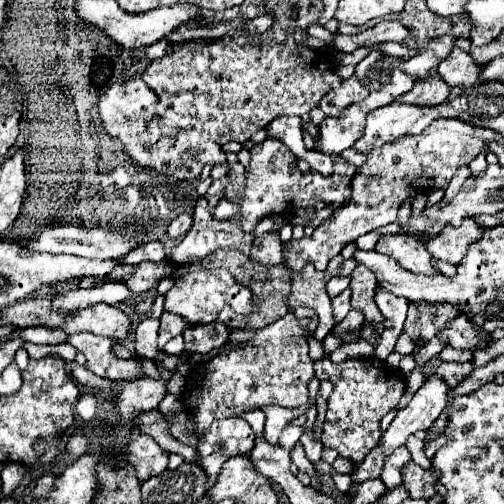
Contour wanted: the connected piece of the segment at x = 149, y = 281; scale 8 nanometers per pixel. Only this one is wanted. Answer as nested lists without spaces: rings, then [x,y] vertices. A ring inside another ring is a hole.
[[[162,261],[162,263],[140,263],[138,271],[134,275],[124,277],[124,283],[128,283],[128,287],[132,291],[136,291],[136,293],[150,291],[170,271],[172,271],[172,263],[170,261]]]

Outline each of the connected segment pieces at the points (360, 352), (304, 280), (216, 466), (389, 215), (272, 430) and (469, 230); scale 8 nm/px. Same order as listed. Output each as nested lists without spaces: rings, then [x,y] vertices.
[[[361,339],[352,343],[344,343],[330,355],[330,360],[333,363],[338,364],[347,358],[368,358],[370,356],[372,357],[373,354],[374,347],[364,341],[364,339]]]
[[[306,265],[302,273],[292,273],[290,275],[290,295],[286,297],[288,307],[312,307],[318,317],[320,317],[320,327],[316,327],[314,337],[324,339],[332,327],[334,327],[334,317],[332,317],[332,307],[330,307],[330,297],[326,293],[326,281],[332,275],[328,271],[316,271],[312,265]]]
[[[222,419],[214,421],[210,429],[200,437],[198,455],[200,467],[208,475],[208,487],[214,485],[222,465],[234,457],[248,453],[254,447],[254,431],[244,419]]]
[[[436,119],[420,135],[408,135],[398,139],[394,145],[374,149],[352,179],[352,193],[346,199],[346,205],[340,205],[332,217],[322,221],[320,227],[314,229],[312,237],[302,237],[298,241],[292,239],[290,244],[285,245],[286,265],[300,271],[310,261],[316,269],[326,269],[328,261],[336,257],[348,243],[356,241],[364,233],[394,223],[400,205],[408,197],[432,189],[446,189],[454,173],[462,165],[476,159],[478,153],[488,151],[488,143],[492,141],[502,145],[502,137],[498,137],[498,133],[490,133],[490,129],[474,129],[474,125],[466,125],[466,121],[458,119]]]
[[[267,405],[260,409],[266,414],[264,437],[266,437],[266,441],[270,441],[272,445],[276,445],[280,441],[282,431],[286,429],[286,427],[284,427],[284,418],[283,421],[280,422],[280,412],[281,410],[284,411],[284,408],[278,405]]]
[[[470,217],[462,219],[460,227],[446,223],[444,229],[426,243],[426,249],[430,249],[436,259],[444,259],[458,265],[466,255],[468,245],[482,237],[482,231],[484,229],[480,229]]]

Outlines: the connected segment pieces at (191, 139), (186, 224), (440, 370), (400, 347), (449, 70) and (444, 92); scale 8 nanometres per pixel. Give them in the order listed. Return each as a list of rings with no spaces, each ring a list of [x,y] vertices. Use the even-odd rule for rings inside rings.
[[[130,79],[130,81],[126,81],[126,83],[114,83],[114,85],[112,85],[112,87],[108,87],[108,89],[104,89],[104,91],[102,91],[102,95],[100,95],[100,117],[102,117],[102,125],[104,125],[104,129],[106,129],[106,133],[110,133],[110,135],[112,135],[112,137],[116,137],[116,139],[120,139],[120,141],[122,141],[122,145],[124,145],[124,151],[126,151],[126,153],[128,153],[128,157],[130,157],[130,159],[132,159],[132,161],[134,161],[134,163],[136,163],[136,165],[142,165],[143,168],[152,169],[152,171],[156,171],[156,173],[162,173],[162,175],[176,177],[176,179],[178,179],[178,180],[192,181],[192,180],[196,179],[198,177],[198,175],[200,175],[200,171],[202,171],[202,167],[204,167],[204,165],[220,165],[220,163],[226,163],[226,153],[224,153],[224,151],[222,151],[222,149],[220,149],[220,147],[218,147],[218,145],[216,145],[216,143],[214,143],[214,141],[210,141],[210,139],[208,139],[208,135],[204,135],[204,133],[202,133],[202,131],[198,131],[198,129],[196,129],[196,127],[194,127],[194,117],[192,117],[192,115],[194,115],[194,113],[182,113],[182,111],[174,111],[174,109],[164,109],[164,107],[162,107],[162,105],[160,105],[160,103],[158,103],[158,99],[156,99],[156,95],[154,95],[154,93],[152,93],[152,91],[150,91],[150,89],[148,89],[148,85],[146,85],[146,83],[144,83],[144,81],[142,81],[142,79]],[[156,108],[162,108],[161,117],[160,116],[154,117],[154,115],[158,115],[158,111],[156,111]]]
[[[188,211],[188,213],[180,213],[180,215],[168,225],[168,237],[170,237],[170,239],[184,237],[186,231],[190,229],[190,225],[192,225],[192,211]]]
[[[442,361],[434,373],[438,373],[438,377],[442,377],[450,389],[454,389],[464,377],[470,375],[470,369],[472,365],[470,363],[450,363],[450,361]]]
[[[402,333],[396,341],[396,351],[402,355],[412,355],[414,353],[414,343],[410,341],[410,337],[406,333]]]
[[[454,47],[452,53],[450,53],[450,57],[446,57],[446,61],[442,61],[438,65],[438,75],[450,87],[454,87],[454,85],[472,87],[476,83],[482,83],[482,79],[478,79],[478,73],[480,73],[480,67],[460,47]]]
[[[424,77],[416,81],[410,93],[404,93],[398,101],[406,101],[412,105],[422,105],[422,107],[432,107],[438,103],[444,103],[450,93],[450,87],[440,79],[440,77]]]

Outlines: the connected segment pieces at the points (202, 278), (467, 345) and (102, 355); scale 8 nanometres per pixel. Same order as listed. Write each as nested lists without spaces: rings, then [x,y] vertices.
[[[198,269],[198,271],[192,271],[192,273],[176,279],[174,287],[166,293],[164,309],[184,317],[192,325],[194,323],[198,325],[198,323],[212,323],[212,321],[216,321],[218,313],[222,311],[222,307],[226,303],[232,305],[232,309],[236,313],[250,313],[250,311],[254,311],[254,307],[252,307],[252,291],[246,289],[246,287],[240,287],[240,283],[234,277],[230,277],[230,275],[222,277],[220,273],[214,273],[210,269]]]
[[[456,317],[452,321],[448,321],[440,331],[438,337],[446,343],[452,345],[456,349],[474,349],[486,343],[486,339],[478,337],[478,329],[472,325],[472,321],[468,317]]]
[[[74,333],[68,335],[68,343],[86,355],[86,369],[100,377],[112,381],[134,381],[134,377],[144,375],[142,361],[116,357],[108,337],[98,337],[94,333]]]

